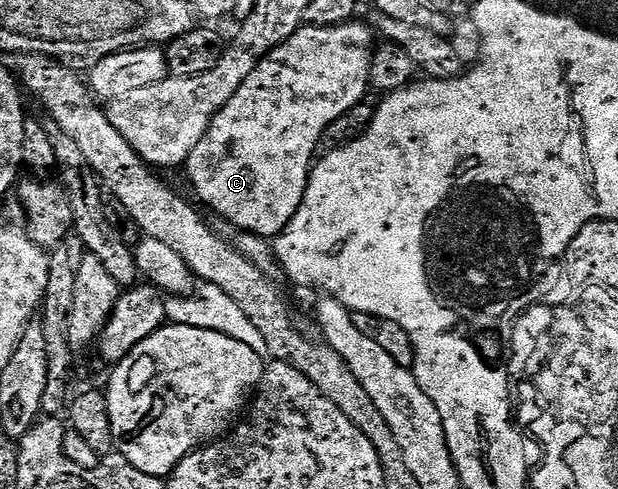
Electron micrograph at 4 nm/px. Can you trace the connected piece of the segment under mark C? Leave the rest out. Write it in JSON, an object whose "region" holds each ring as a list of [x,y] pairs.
{"region":[[[353,19],[346,25],[322,27],[321,29],[313,25],[304,25],[297,29],[294,35],[290,35],[290,39],[286,39],[286,43],[282,43],[278,47],[271,49],[258,63],[258,67],[254,67],[254,71],[250,71],[250,75],[246,75],[246,83],[242,83],[242,87],[238,87],[238,91],[234,91],[234,95],[218,111],[218,115],[214,115],[214,119],[210,123],[206,135],[200,140],[198,147],[194,147],[194,151],[190,151],[186,162],[188,181],[192,184],[193,191],[196,192],[197,198],[195,197],[195,200],[205,210],[207,210],[206,208],[213,209],[217,213],[215,215],[217,218],[227,221],[229,225],[233,225],[236,229],[245,229],[247,233],[253,233],[259,237],[269,239],[276,238],[288,226],[290,219],[294,219],[294,215],[302,203],[304,192],[308,186],[308,174],[312,172],[314,158],[317,156],[316,148],[319,147],[320,140],[323,139],[328,125],[334,124],[339,117],[346,116],[363,99],[364,92],[369,92],[370,89],[372,55],[374,52],[374,40],[372,41],[372,37],[374,38],[374,33],[368,25],[367,27],[359,25],[358,22],[359,20]]]}

